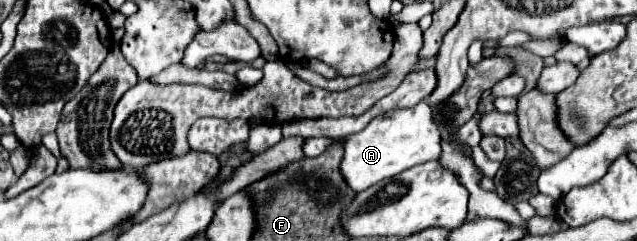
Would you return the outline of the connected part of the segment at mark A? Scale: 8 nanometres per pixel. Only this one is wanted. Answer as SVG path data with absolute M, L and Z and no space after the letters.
M425 101L411 109L397 109L375 117L363 131L349 135L345 139L345 155L341 161L341 173L345 183L355 191L365 191L367 187L391 179L401 171L437 159L441 153L441 133L433 123L431 109Z

